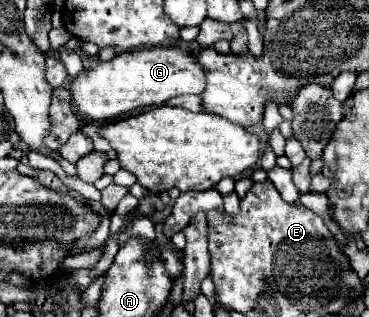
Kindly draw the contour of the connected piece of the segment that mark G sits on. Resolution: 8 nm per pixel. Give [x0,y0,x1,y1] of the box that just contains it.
[68,48,204,122]

